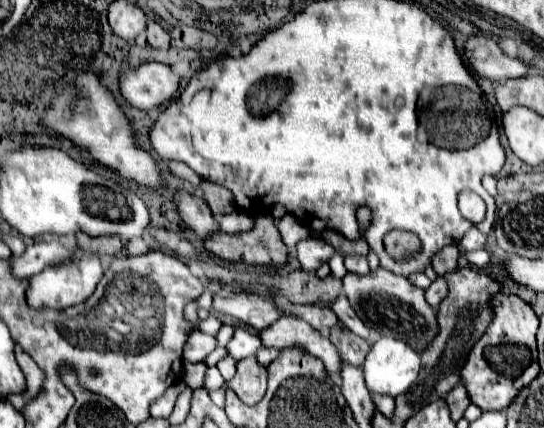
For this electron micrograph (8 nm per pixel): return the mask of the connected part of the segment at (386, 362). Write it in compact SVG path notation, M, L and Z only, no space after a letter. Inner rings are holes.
M380 337L364 363L364 379L370 395L398 397L406 393L420 371L420 355L400 339Z

